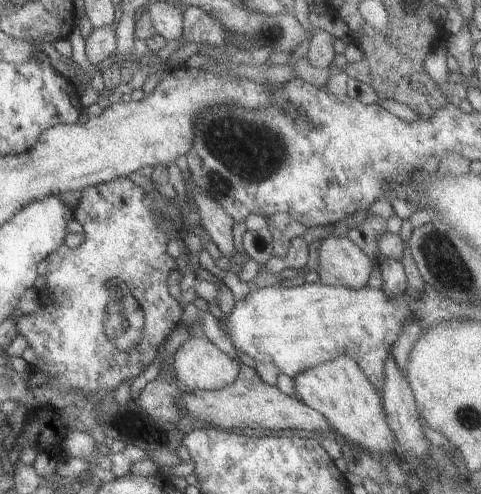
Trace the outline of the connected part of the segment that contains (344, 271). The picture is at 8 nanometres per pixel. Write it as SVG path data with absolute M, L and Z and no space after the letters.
M329 235L318 248L319 282L324 285L362 288L368 285L370 274L378 265L366 256L348 237Z

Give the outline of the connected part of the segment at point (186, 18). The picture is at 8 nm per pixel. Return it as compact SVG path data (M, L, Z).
M189 6L183 13L183 43L196 42L210 47L225 46L226 32L224 24L220 24L218 18L210 16L201 8Z

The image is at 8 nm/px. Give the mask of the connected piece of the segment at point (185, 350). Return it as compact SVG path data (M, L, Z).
M206 336L189 338L176 349L172 358L174 376L178 382L186 384L185 389L189 391L221 389L232 384L240 374L240 365Z

